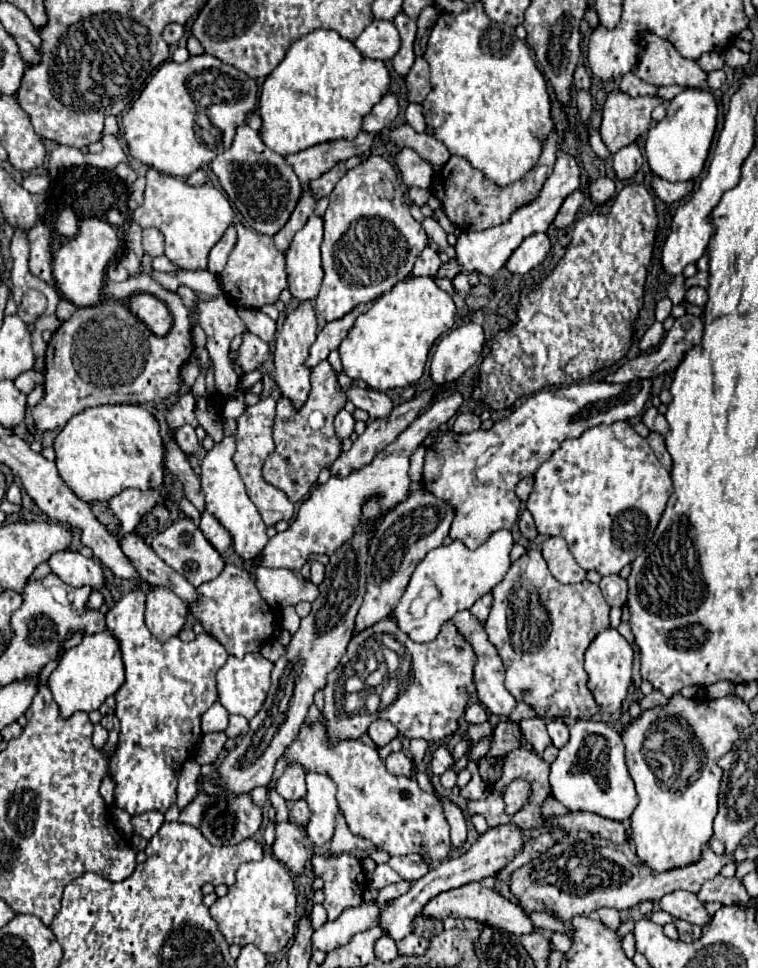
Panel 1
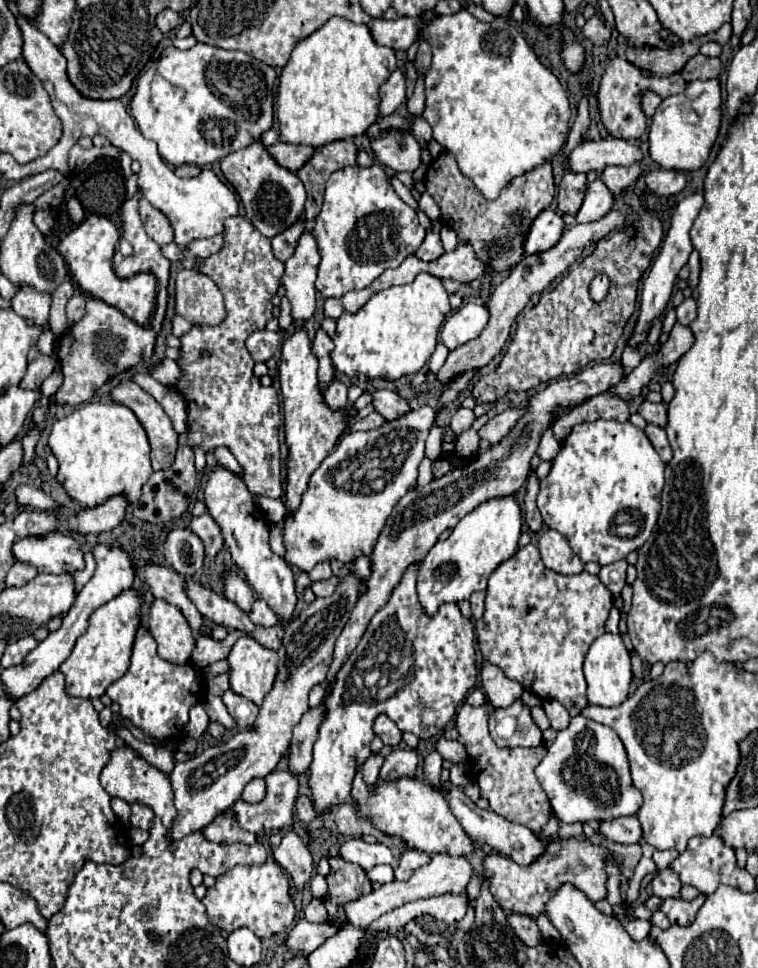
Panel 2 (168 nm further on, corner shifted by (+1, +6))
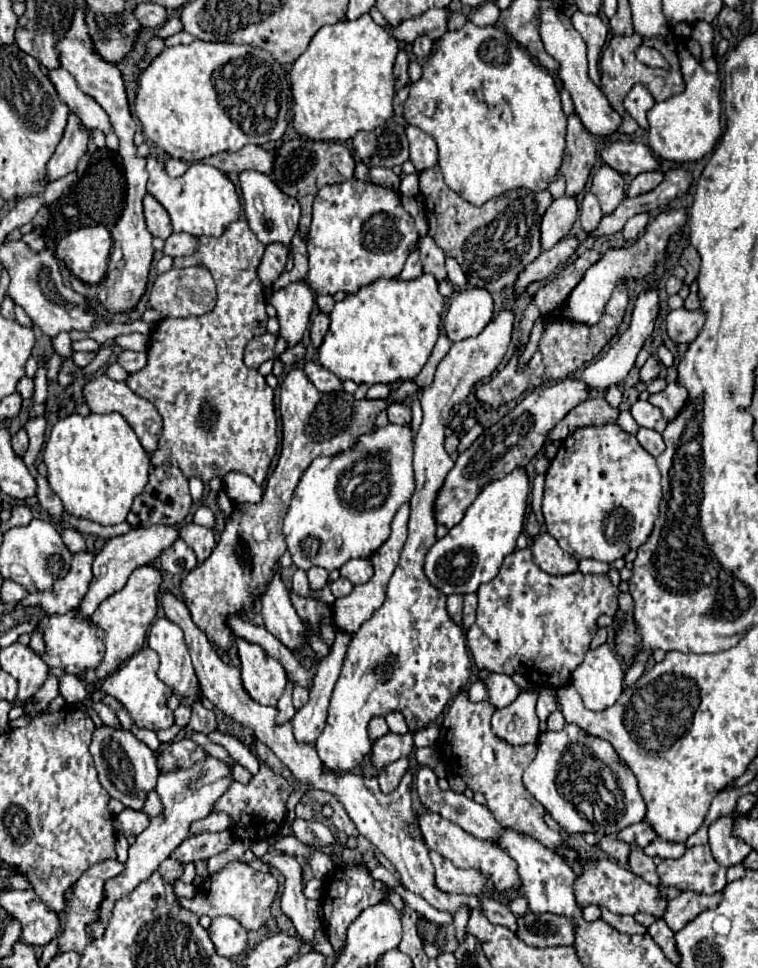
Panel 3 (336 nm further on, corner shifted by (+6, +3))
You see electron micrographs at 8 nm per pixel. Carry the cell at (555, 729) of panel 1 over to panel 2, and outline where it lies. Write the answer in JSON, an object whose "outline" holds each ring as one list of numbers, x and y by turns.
{"outline":[[545,700,545,702,543,702,543,708,545,708,545,712,547,712,547,718,551,720,551,728,563,730,563,728,569,726,571,716,569,716,569,712,565,710,565,706,563,706,561,702]]}

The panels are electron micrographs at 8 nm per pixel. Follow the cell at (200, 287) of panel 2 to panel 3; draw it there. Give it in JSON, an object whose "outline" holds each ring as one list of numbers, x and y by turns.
{"outline":[[188,267,188,269,176,269,162,273,154,289,150,293,150,307,160,311,164,317,200,317,210,313,216,307,216,285,208,269,202,267]]}

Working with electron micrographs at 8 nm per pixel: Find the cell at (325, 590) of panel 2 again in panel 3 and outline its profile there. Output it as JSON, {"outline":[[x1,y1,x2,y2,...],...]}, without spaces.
{"outline":[[340,577,340,579,336,579,336,581,330,581,330,591,332,591,332,595,338,599,338,597,344,597,344,595,348,595,350,591,352,591,352,583,348,581,348,579,344,579,344,577]]}

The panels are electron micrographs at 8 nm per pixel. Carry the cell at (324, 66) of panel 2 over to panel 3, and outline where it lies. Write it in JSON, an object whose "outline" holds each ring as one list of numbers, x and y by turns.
{"outline":[[366,13,356,21,342,21,334,25,324,25,308,49,294,61,290,69,290,87,292,87,292,127,300,135,306,135,314,141,348,141,358,131,370,131,392,115,394,83,392,67,398,53,398,41,390,33,378,27,372,17]]}

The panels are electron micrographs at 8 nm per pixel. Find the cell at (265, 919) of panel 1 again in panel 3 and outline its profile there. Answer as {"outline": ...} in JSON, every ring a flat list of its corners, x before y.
{"outline":[[230,861,216,875,210,875,200,887,194,899,180,899,180,903,196,913,198,917,208,915,210,919,228,915,234,917,246,931,258,931,272,917,272,903,278,891,278,881,272,873,260,873,250,869,246,863]]}

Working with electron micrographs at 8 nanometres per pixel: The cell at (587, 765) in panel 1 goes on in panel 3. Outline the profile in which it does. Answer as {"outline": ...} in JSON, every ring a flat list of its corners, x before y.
{"outline":[[566,723,562,731,548,731,538,737,538,755,528,765,522,777,524,787,528,793,544,805,544,809,552,815,552,819,568,833,594,833,594,835,616,835,618,829,624,829,626,825,638,823,646,815,646,805,642,795,638,793,636,777,630,773,630,769,620,761,614,747,600,737,588,735,574,723]]}

